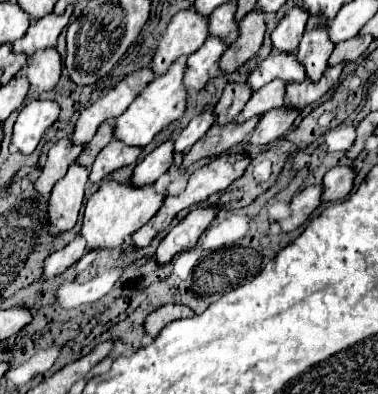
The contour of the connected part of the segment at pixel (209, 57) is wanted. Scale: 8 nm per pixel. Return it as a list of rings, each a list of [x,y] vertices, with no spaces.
[[[207,38],[207,42],[187,58],[185,66],[185,76],[183,76],[183,86],[185,90],[195,90],[199,92],[207,80],[209,80],[209,68],[217,66],[219,56],[223,54],[225,44],[221,38]]]

